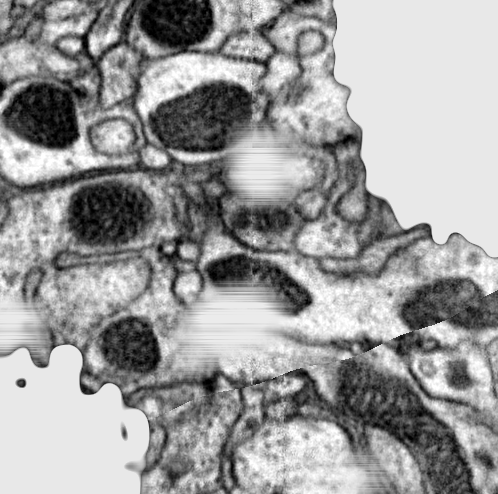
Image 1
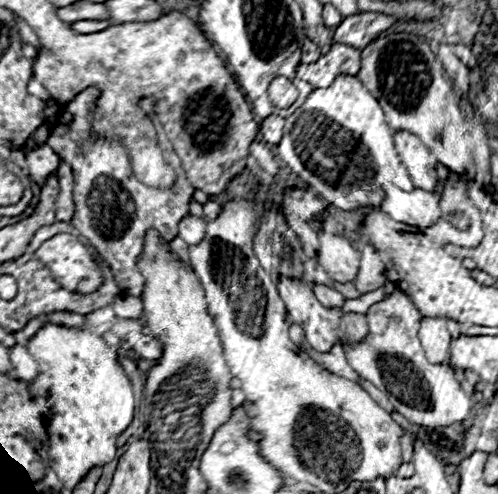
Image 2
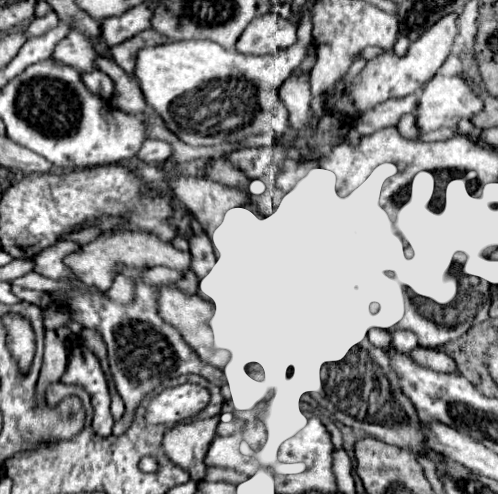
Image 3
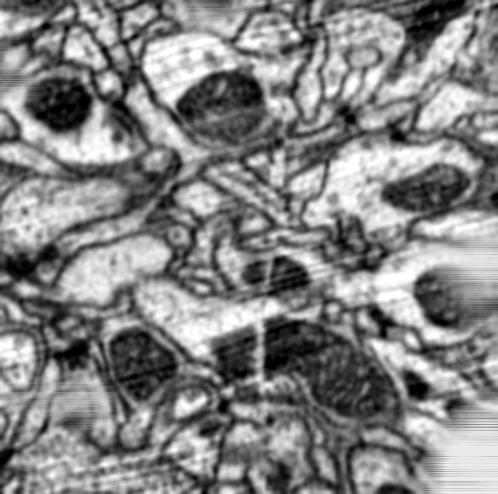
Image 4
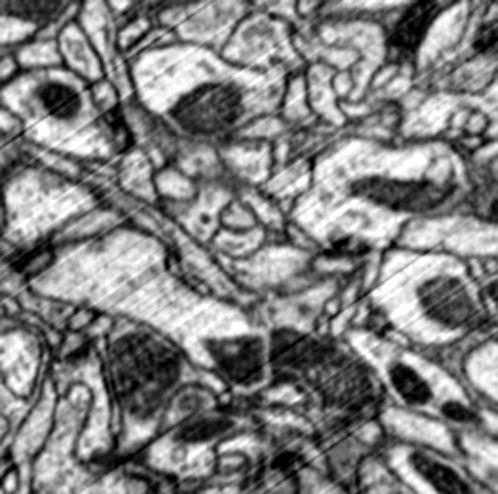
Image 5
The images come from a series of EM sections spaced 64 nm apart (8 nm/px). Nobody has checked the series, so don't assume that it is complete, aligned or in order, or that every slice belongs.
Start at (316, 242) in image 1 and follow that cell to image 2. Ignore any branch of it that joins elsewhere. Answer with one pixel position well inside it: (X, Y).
(322, 327)

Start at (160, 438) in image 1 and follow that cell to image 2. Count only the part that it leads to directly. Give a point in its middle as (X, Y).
(11, 243)

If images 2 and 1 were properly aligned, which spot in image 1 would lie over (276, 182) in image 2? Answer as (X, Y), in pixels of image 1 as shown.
(208, 181)

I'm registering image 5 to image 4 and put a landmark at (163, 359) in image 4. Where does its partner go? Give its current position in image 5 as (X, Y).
(165, 359)

